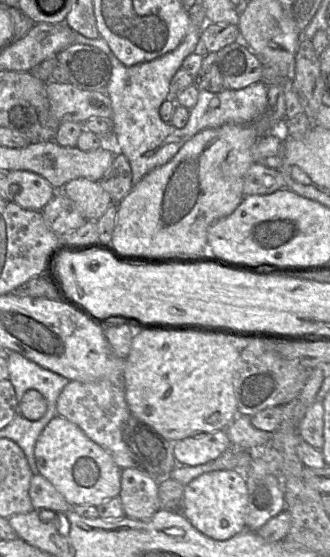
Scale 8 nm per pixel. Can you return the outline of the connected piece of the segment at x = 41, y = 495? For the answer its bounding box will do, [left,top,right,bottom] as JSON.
[29,475,73,512]

